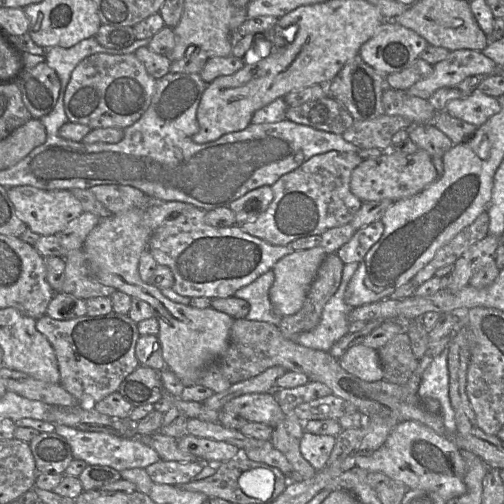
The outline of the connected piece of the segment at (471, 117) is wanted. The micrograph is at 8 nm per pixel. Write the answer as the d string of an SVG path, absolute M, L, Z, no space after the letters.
M476 90L469 97L450 100L444 110L450 116L479 127L500 112L500 104L497 98Z

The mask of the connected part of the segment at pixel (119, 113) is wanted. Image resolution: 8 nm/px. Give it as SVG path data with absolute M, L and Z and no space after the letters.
M97 53L83 59L73 70L64 94L64 110L69 121L91 129L125 129L147 110L155 89L156 79L148 74L135 53Z

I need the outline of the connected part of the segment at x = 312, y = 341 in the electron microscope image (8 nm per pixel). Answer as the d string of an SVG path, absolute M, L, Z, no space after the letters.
M358 263L344 264L340 286L325 304L318 326L299 334L295 339L296 343L328 352L339 339L349 333L348 315L354 308L346 304L344 294L357 268Z

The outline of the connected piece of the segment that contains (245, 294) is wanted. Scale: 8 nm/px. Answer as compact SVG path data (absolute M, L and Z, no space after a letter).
M270 269L252 283L234 293L234 297L246 300L250 309L246 320L262 321L279 326L282 316L277 314L269 298L269 290L274 282L274 272Z

